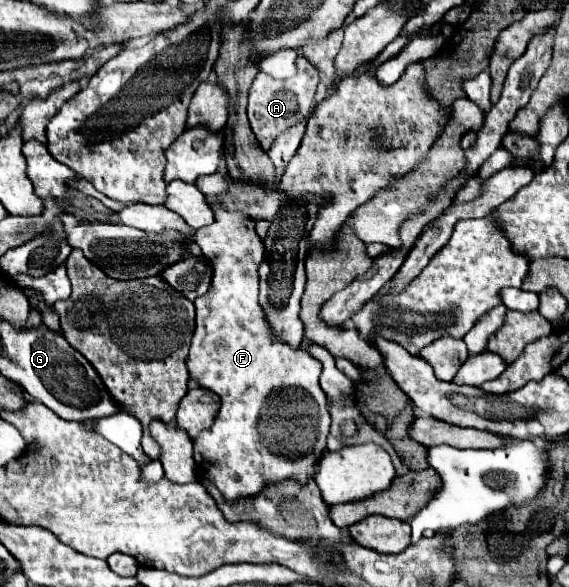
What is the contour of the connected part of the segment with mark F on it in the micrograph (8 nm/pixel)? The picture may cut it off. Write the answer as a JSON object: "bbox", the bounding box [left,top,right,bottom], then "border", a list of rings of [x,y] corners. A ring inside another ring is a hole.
{"bbox":[187,172,329,500],"border":[[[221,172],[197,178],[195,186],[203,192],[207,204],[215,214],[215,222],[195,230],[195,242],[201,248],[205,262],[213,270],[211,286],[201,296],[195,298],[195,334],[191,340],[191,350],[187,356],[187,368],[191,380],[203,388],[215,392],[221,400],[219,416],[205,434],[199,434],[195,440],[195,468],[199,478],[209,478],[229,500],[245,498],[257,494],[263,486],[295,478],[301,486],[313,478],[315,460],[325,450],[325,440],[329,434],[329,410],[327,396],[319,386],[321,362],[307,352],[307,340],[295,350],[289,344],[277,340],[269,320],[259,306],[259,264],[265,260],[265,248],[261,238],[255,232],[255,220],[243,212],[229,212],[221,206],[219,200],[227,194],[227,178]],[[291,440],[309,440],[309,454],[297,454],[291,448]]]}

